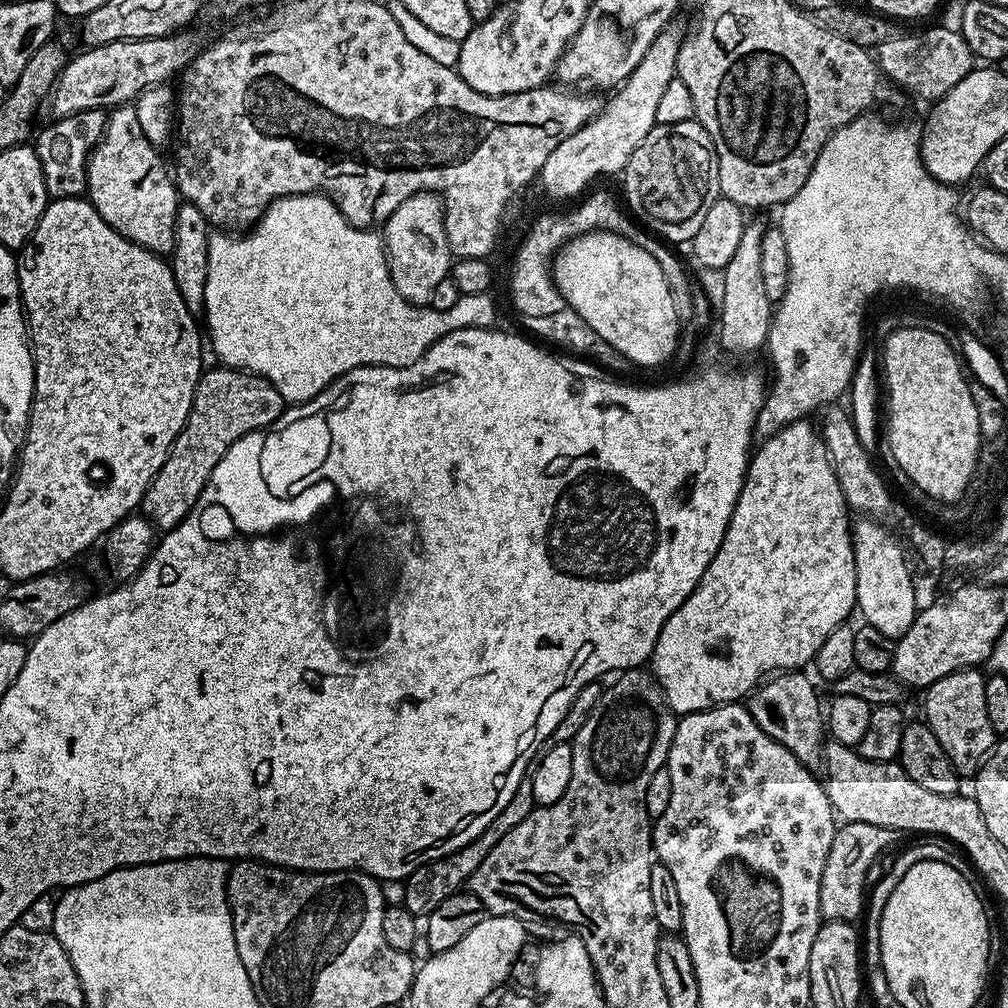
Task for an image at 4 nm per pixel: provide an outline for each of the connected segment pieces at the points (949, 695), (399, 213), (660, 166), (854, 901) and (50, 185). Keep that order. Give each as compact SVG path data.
M974 667L946 674L946 678L938 678L938 682L923 693L923 719L934 738L938 738L942 750L946 750L946 758L950 758L956 771L964 778L975 777L998 740L998 733L990 726L990 718L986 718L986 676L980 671L979 667Z
M430 192L406 198L382 225L382 243L388 261L390 278L398 286L398 294L412 304L431 305L434 286L449 279L454 257L444 229L444 208L441 199Z
M695 118L652 128L630 154L622 179L624 196L637 212L635 215L642 216L658 235L676 244L690 242L698 234L710 206L720 196L714 142Z
M844 822L834 834L830 854L826 858L826 870L822 870L820 883L820 915L825 921L846 920L856 922L861 919L866 907L866 885L868 871L880 856L880 851L897 839L898 833L886 826L870 826L870 822Z
M91 108L85 112L75 112L72 116L61 116L53 121L34 140L36 153L42 162L44 185L49 197L57 200L71 196L83 197L88 182L88 157L101 143L106 131L105 113L99 108Z

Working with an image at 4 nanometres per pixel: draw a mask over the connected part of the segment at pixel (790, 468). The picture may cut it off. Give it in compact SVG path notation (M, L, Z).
M802 419L795 424L783 425L775 434L763 441L764 445L760 449L757 447L751 453L744 485L738 494L738 502L734 506L734 514L730 518L730 526L726 530L722 546L718 546L718 554L712 556L710 566L706 566L696 589L689 594L686 602L682 602L682 606L678 606L678 610L674 610L674 614L670 614L670 618L658 634L658 642L650 657L650 671L655 683L663 692L668 707L677 714L704 712L707 708L721 704L743 701L769 674L777 670L800 670L805 667L803 664L811 665L822 642L826 642L826 638L830 638L836 627L845 623L849 619L848 615L856 608L856 550L854 532L850 524L848 528L850 509L838 486L838 478L832 463L828 460L828 451L821 433L817 429L815 432L808 423L807 419Z

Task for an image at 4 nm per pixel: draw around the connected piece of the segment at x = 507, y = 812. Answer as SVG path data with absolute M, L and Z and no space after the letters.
M525 774L516 784L514 798L510 798L506 802L506 806L500 809L498 818L494 818L494 822L490 822L490 826L486 826L486 830L482 834L478 834L478 838L474 838L457 852L451 852L448 856L418 866L418 870L414 870L406 877L404 880L403 908L410 910L410 914L417 918L427 918L431 912L438 910L438 906L442 906L442 902L446 902L446 898L450 898L455 892L461 891L467 885L468 879L474 874L474 870L478 870L478 866L482 866L488 851L505 834L514 830L514 826L522 823L535 807L537 805L534 802L534 789L530 783L530 775Z

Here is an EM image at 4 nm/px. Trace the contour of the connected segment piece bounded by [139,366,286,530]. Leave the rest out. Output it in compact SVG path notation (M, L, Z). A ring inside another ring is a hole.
M219 367L209 372L207 369L196 383L184 428L140 499L139 511L153 529L167 530L181 524L198 502L214 466L218 466L226 450L246 434L273 427L284 413L286 402L269 380L247 370Z

